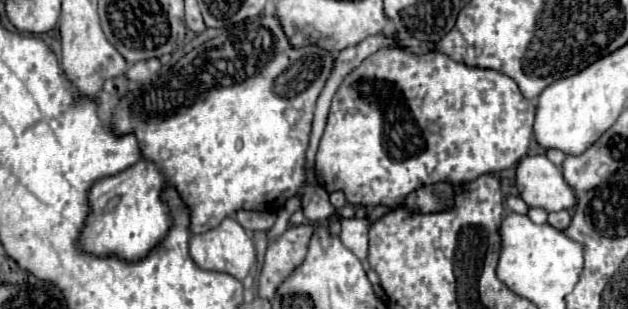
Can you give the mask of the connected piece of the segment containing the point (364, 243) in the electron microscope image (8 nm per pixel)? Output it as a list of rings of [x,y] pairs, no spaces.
[[[338,216],[341,222],[341,235],[340,240],[346,246],[350,246],[348,250],[352,250],[360,260],[366,258],[368,254],[368,228],[370,222],[367,218],[350,218],[345,219]]]

